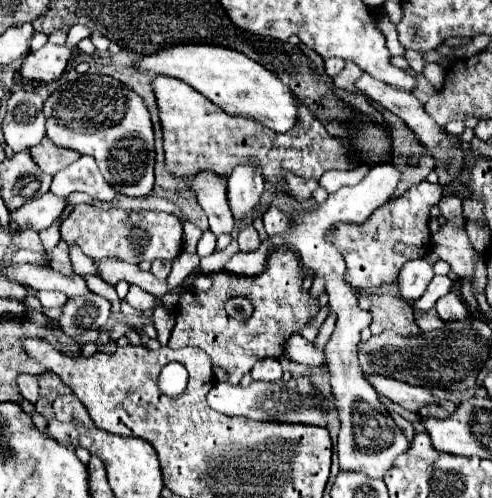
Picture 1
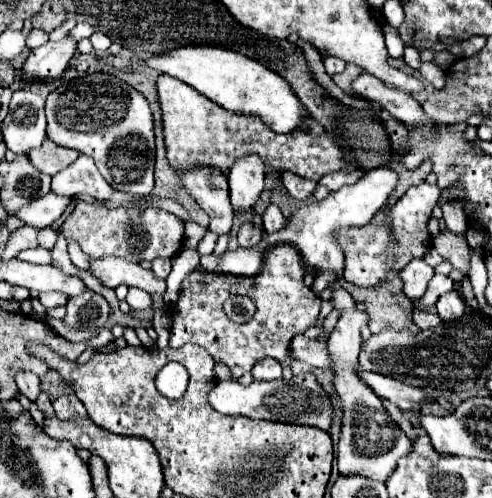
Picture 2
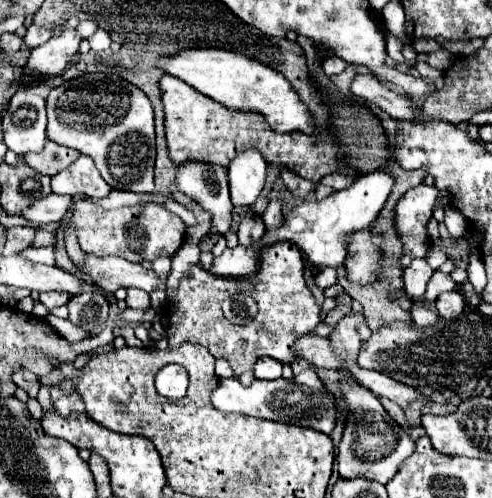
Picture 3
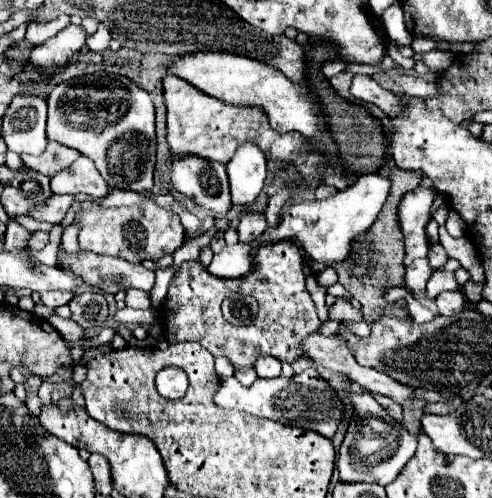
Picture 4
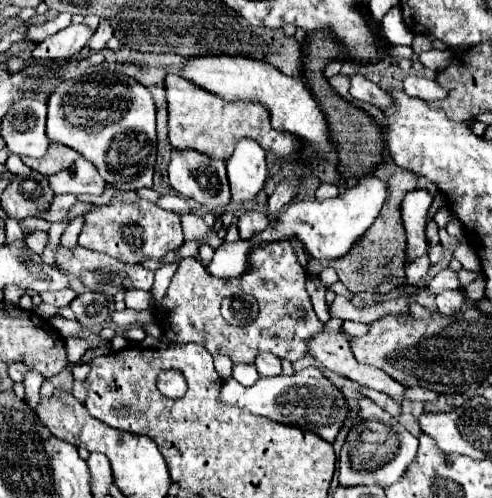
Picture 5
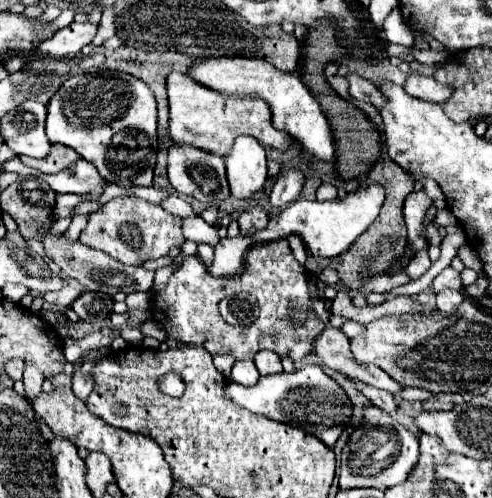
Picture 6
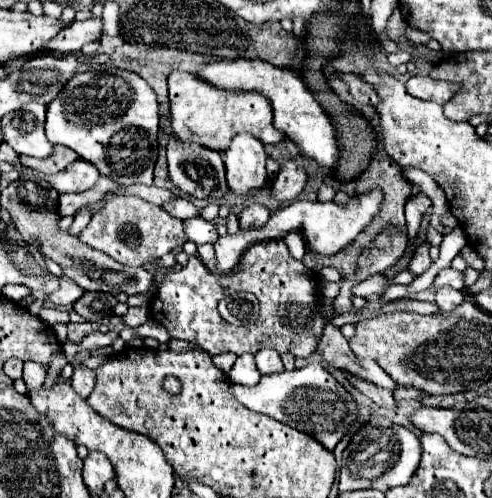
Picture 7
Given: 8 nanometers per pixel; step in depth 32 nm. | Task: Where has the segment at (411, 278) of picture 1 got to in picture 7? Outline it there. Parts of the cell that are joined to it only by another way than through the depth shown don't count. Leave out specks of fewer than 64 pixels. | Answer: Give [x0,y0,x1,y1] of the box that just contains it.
[408,242,432,276]

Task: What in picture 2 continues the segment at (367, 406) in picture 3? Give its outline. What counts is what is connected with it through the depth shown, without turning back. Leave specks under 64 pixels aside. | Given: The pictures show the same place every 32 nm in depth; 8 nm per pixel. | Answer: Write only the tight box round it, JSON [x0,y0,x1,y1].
[328,280,412,482]

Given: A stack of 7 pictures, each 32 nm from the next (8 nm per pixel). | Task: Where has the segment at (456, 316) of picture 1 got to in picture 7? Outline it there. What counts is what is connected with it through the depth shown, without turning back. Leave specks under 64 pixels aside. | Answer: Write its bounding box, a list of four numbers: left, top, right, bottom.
[436,288,466,312]

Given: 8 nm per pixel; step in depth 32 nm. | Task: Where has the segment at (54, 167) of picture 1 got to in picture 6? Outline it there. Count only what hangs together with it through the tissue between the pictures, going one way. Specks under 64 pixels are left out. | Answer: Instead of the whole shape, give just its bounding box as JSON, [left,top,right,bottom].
[20,144,80,174]

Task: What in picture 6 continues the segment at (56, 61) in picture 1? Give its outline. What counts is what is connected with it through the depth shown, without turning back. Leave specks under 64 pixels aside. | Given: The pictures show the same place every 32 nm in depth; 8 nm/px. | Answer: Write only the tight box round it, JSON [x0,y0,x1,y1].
[36,22,98,58]

